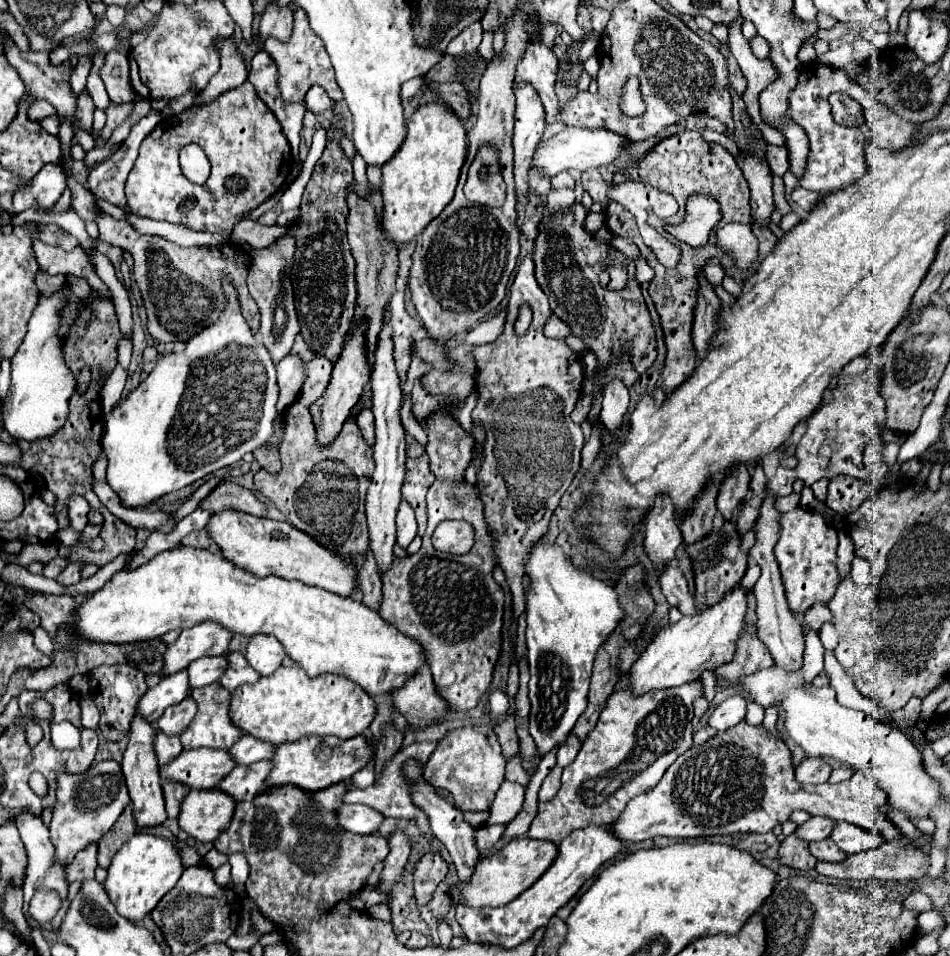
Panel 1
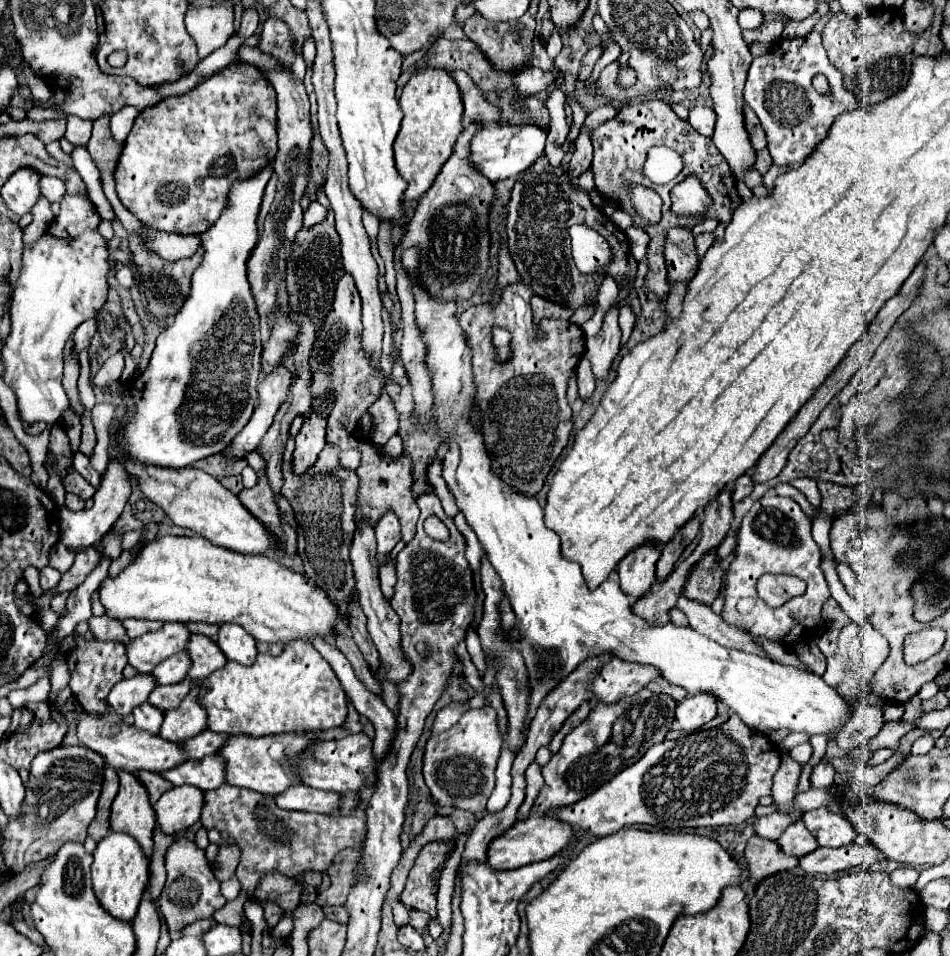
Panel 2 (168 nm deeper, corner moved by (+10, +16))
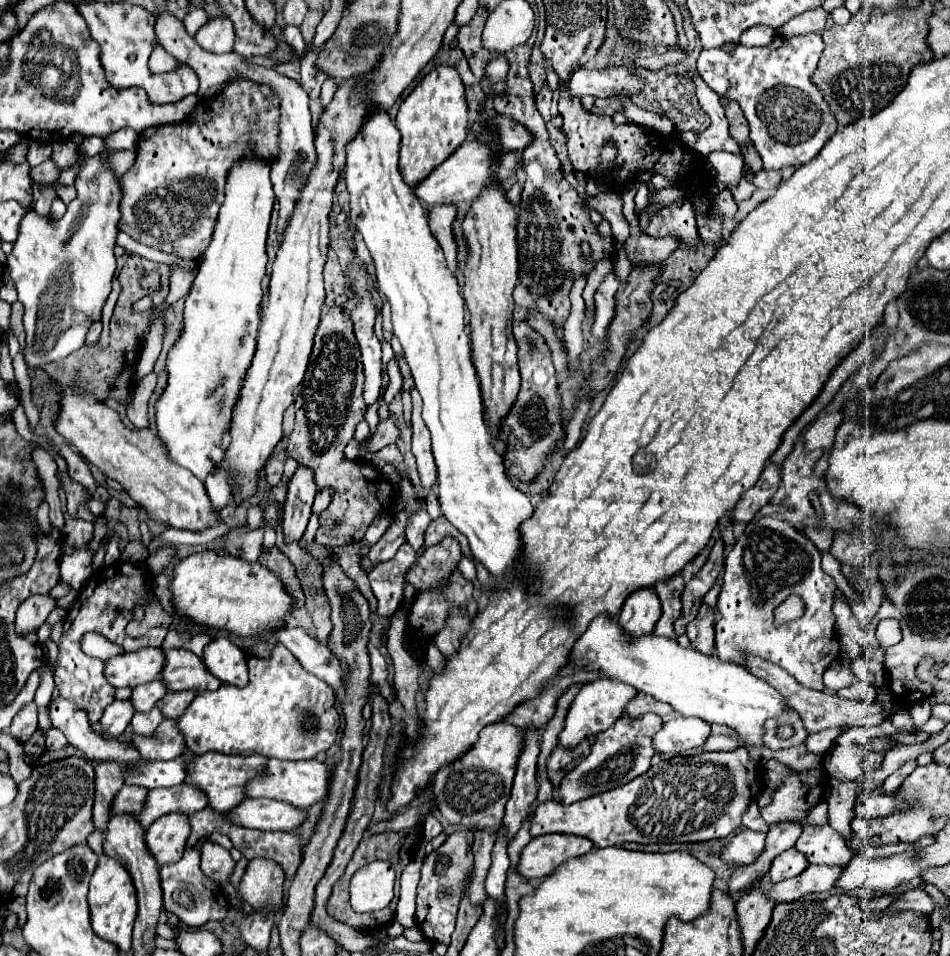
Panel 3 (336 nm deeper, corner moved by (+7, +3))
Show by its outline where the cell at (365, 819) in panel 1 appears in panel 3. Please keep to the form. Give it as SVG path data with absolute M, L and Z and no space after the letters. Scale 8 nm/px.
M262 797L246 799L228 813L236 825L262 831L296 831L308 819L308 813L302 809L292 809L284 801Z

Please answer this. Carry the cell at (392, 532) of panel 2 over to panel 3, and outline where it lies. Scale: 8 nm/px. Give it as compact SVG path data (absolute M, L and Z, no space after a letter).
M407 542L404 543L392 561L382 561L374 565L368 573L372 593L378 599L378 615L392 617L396 609L402 605L402 589L404 589L404 573L414 563L416 551Z

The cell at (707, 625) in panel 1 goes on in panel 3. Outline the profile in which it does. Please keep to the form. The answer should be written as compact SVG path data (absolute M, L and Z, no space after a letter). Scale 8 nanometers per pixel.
M596 679L592 683L586 683L580 693L576 695L576 699L572 701L568 715L566 715L566 727L560 733L560 745L564 747L576 747L584 737L590 737L592 733L600 733L608 727L612 727L616 723L618 717L624 715L626 705L632 701L632 697L636 697L636 689L630 689L630 685L622 683L622 681L614 681L614 679Z

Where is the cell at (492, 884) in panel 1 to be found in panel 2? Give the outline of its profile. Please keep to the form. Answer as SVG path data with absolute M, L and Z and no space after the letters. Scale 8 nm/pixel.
M531 814L525 822L511 826L511 830L505 832L505 836L499 836L497 840L493 840L493 846L489 848L487 864L495 870L513 870L519 866L527 866L531 862L549 860L565 852L571 840L573 840L573 828L567 822L561 822L553 816Z

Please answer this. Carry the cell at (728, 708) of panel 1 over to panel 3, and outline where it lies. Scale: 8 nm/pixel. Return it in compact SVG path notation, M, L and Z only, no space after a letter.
M672 717L664 723L660 733L654 735L654 747L658 753L684 755L688 749L704 745L712 727L698 717Z

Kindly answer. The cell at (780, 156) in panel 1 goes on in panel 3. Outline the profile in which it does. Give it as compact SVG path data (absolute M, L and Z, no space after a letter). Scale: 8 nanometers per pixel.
M728 99L721 103L724 105L726 117L730 121L730 137L742 147L752 145L752 141L748 137L748 121L744 121L744 113L740 113L740 105L736 105L736 101Z

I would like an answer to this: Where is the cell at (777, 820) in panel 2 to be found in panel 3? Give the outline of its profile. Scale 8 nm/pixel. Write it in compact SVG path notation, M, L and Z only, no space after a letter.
M742 829L738 835L730 839L728 847L724 847L722 859L748 865L756 861L756 857L760 857L760 853L764 851L764 843L766 843L766 833Z

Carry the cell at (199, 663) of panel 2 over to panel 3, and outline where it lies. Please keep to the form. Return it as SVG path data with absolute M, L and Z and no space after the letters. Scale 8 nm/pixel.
M170 649L166 651L166 667L162 671L164 681L170 691L216 691L222 681L212 677L208 669L204 669L204 661L188 649Z

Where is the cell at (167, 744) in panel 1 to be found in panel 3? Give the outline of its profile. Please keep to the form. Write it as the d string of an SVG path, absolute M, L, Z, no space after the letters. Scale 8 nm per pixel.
M156 707L150 713L134 713L134 717L132 717L134 733L140 737L150 737L152 731L158 729L162 719L164 719L164 715Z

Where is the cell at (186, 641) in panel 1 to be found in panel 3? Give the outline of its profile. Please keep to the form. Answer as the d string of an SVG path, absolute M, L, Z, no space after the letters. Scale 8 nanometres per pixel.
M142 647L134 653L124 653L106 661L104 675L114 687L136 687L142 683L150 683L160 677L160 669L164 669L164 651L162 647Z

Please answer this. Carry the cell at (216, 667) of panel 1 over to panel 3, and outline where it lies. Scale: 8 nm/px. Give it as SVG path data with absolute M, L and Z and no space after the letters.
M160 679L138 685L132 689L134 709L136 711L150 711L166 693L168 693L168 689L164 689L164 681L160 681Z

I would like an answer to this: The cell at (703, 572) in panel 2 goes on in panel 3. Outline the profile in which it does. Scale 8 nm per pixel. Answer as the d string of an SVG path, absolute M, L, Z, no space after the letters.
M702 605L696 619L688 623L688 637L692 641L692 647L700 653L710 655L714 649L714 621L716 621L716 607Z

